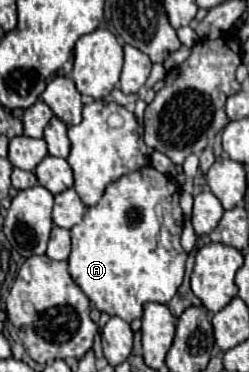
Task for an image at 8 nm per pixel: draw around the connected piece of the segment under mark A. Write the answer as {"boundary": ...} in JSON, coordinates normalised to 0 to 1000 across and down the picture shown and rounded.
{"boundary":[[[614,449],[510,465],[430,497],[406,540],[285,616],[277,734],[382,831],[526,868],[566,852],[582,815],[671,815],[711,788],[751,702],[719,659],[727,599],[719,497],[687,476]]]}

